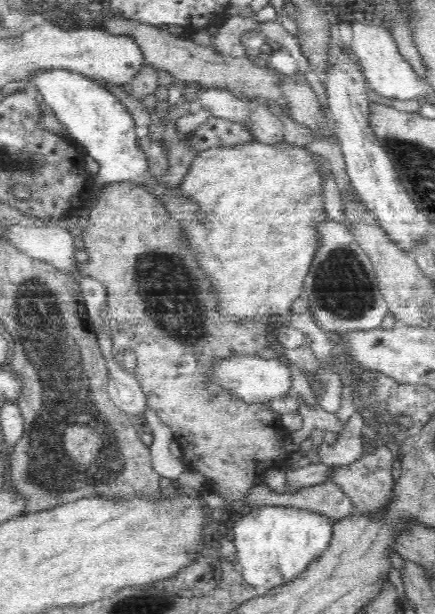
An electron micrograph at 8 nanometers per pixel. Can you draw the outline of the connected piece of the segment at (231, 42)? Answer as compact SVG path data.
M228 17L225 25L211 37L213 47L226 56L245 56L248 51L244 46L245 34L251 32L252 26L260 24L253 17Z

